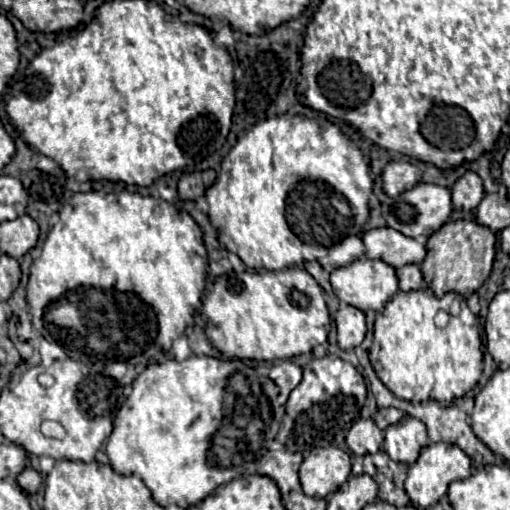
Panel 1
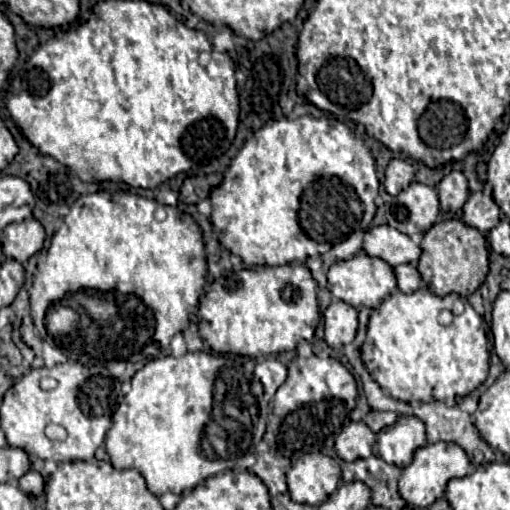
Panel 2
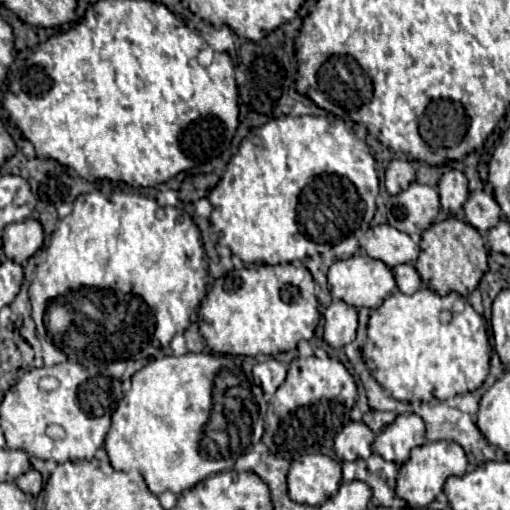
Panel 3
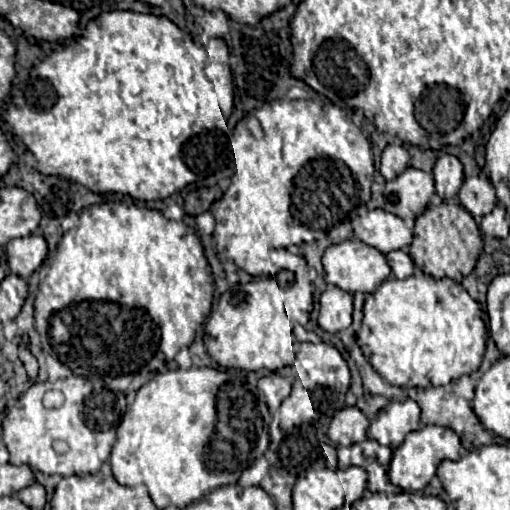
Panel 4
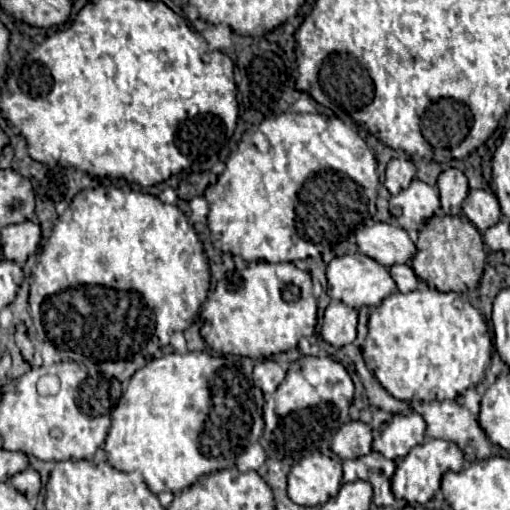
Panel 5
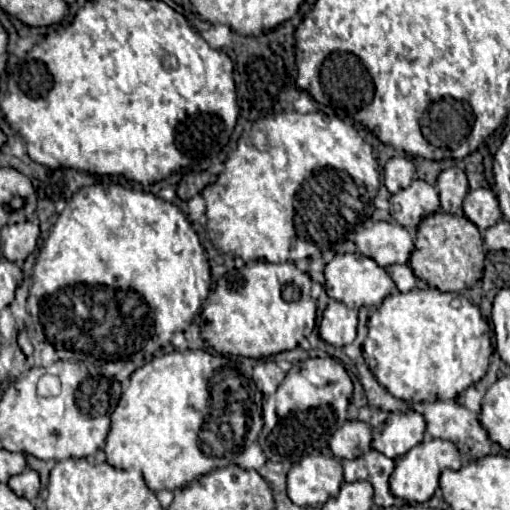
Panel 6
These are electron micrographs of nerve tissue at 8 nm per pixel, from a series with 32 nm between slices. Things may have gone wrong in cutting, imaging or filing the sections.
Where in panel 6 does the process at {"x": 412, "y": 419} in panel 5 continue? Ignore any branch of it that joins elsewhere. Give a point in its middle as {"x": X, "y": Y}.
{"x": 404, "y": 430}

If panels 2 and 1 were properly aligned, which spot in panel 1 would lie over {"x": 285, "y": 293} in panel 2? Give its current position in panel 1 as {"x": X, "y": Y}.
{"x": 293, "y": 298}

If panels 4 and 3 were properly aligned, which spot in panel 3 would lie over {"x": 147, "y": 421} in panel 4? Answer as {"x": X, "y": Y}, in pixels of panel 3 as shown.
{"x": 142, "y": 407}

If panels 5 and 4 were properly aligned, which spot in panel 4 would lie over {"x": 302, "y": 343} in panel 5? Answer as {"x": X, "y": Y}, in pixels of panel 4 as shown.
{"x": 297, "y": 329}

